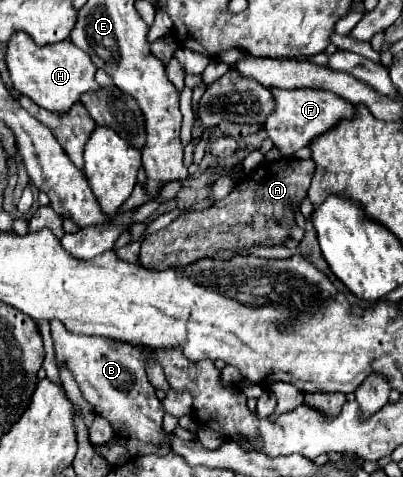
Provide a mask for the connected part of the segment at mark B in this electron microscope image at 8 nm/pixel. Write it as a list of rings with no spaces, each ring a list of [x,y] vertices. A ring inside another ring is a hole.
[[[50,320],[50,330],[58,366],[72,372],[82,398],[94,408],[96,414],[110,422],[116,436],[136,438],[142,442],[160,442],[166,438],[162,432],[162,418],[166,412],[144,372],[146,362],[142,346],[122,344],[100,336],[78,336],[68,332],[60,320]]]

